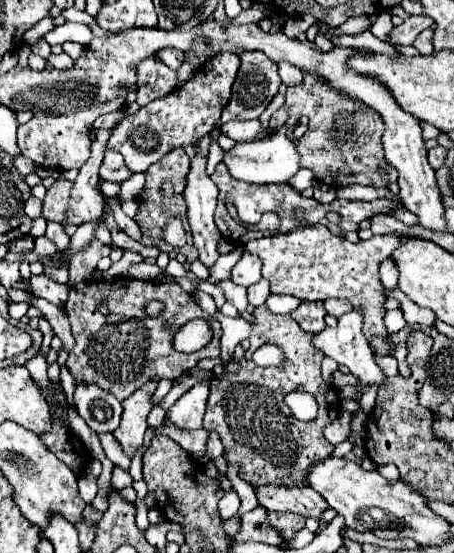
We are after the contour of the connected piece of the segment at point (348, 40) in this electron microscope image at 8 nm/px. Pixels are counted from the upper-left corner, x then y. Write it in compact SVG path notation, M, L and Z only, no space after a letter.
M367 28L359 34L339 34L339 36L331 36L329 38L333 42L333 46L355 46L355 48L363 48L363 50L369 50L369 52L377 52L377 54L383 54L383 56L389 56L389 58L399 58L399 50L393 48L391 44L379 40L373 36L373 32Z

